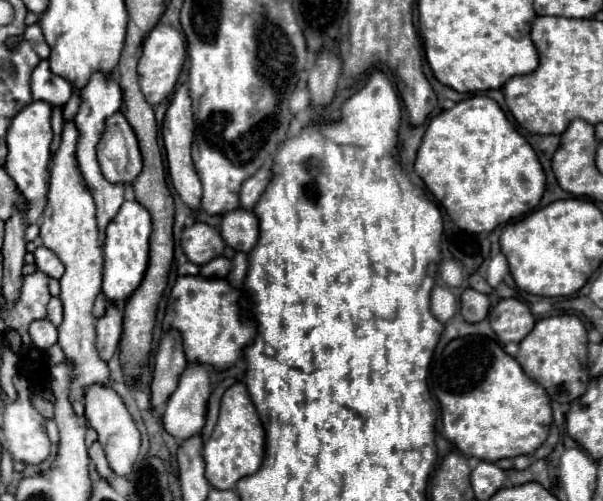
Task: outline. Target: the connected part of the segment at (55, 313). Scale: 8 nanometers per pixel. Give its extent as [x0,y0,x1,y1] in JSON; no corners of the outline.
[48,297,62,327]

